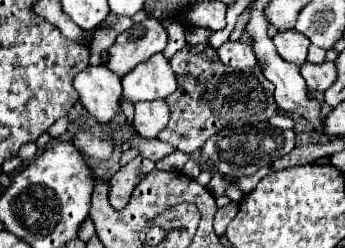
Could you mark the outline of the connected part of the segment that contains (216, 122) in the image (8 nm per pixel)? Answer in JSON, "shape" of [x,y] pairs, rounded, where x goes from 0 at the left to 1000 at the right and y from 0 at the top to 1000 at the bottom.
{"shape":[[[536,181],[490,254],[513,302],[513,367],[478,399],[496,480],[455,560],[501,560],[501,585],[519,609],[565,617],[612,544],[646,520],[693,520],[704,504],[780,488],[809,440],[791,399],[791,335],[768,319],[751,270],[699,286],[658,270],[635,246],[629,206],[612,181]]]}

